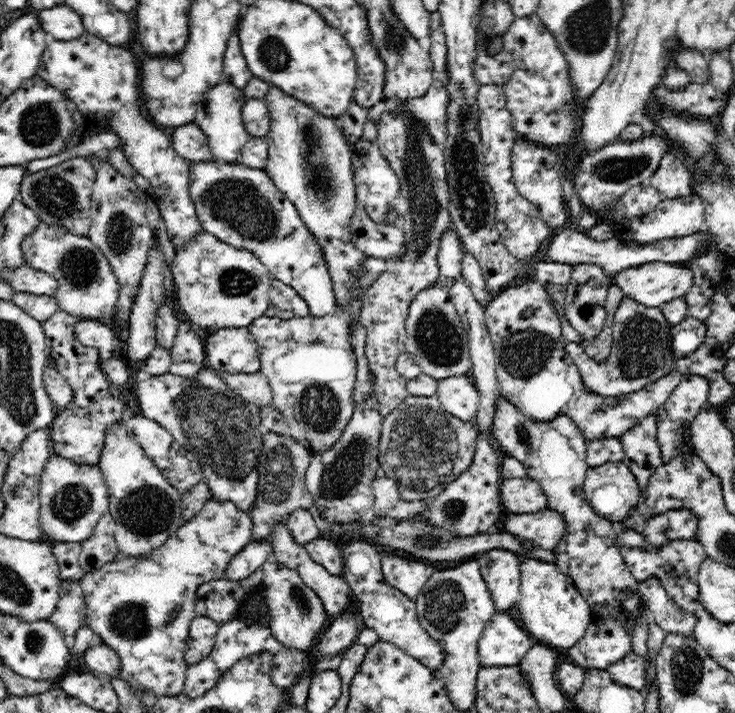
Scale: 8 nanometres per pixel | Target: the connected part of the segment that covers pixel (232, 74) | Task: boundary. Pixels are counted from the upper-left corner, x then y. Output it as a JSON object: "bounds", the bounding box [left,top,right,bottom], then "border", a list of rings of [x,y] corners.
{"bounds":[223,24,253,89],"border":[[[237,24],[228,38],[226,52],[223,58],[224,80],[233,84],[236,88],[243,89],[248,81],[253,77],[247,67],[246,59],[241,51],[240,41],[238,40]]]}

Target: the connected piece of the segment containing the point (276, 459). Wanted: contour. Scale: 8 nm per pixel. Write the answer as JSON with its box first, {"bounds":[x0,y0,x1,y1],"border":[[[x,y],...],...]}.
{"bounds":[248,431,314,540],"border":[[[270,431],[263,432],[263,449],[258,469],[258,488],[256,500],[248,510],[252,519],[252,540],[270,537],[274,524],[278,520],[287,520],[288,516],[303,508],[310,510],[314,499],[305,485],[305,472],[309,467],[311,454],[304,445],[291,436],[280,436]]]}

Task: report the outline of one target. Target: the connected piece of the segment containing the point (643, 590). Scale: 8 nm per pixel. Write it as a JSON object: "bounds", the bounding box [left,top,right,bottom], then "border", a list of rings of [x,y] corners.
{"bounds":[638,578,696,638],"border":[[[648,578],[639,582],[638,591],[642,595],[643,603],[650,609],[651,621],[658,624],[666,634],[678,633],[687,638],[693,637],[696,618],[668,597],[662,581],[658,578]]]}

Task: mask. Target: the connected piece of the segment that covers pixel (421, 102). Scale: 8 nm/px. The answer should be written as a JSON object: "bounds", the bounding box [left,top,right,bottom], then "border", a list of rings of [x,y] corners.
{"bounds":[368,83,450,147],"border":[[[432,83],[426,95],[421,98],[406,102],[382,100],[374,104],[368,109],[368,118],[378,124],[384,112],[412,116],[422,122],[429,136],[443,147],[448,136],[448,131],[446,131],[446,108],[448,106],[450,106],[450,97],[448,97],[445,85],[436,88]]]}

